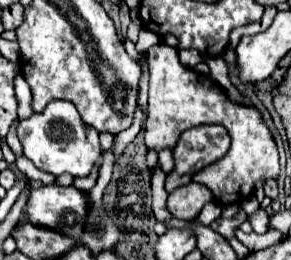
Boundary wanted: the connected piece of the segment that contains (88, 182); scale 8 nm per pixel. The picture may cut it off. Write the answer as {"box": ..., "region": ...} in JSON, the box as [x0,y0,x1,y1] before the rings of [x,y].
{"box":[73,166,99,190],"region":[[[95,166],[95,168],[93,168],[93,172],[91,172],[89,176],[85,176],[85,178],[75,178],[73,186],[75,186],[75,188],[81,188],[81,190],[89,190],[89,188],[93,188],[93,186],[95,186],[97,176],[99,176],[99,166]]]}

